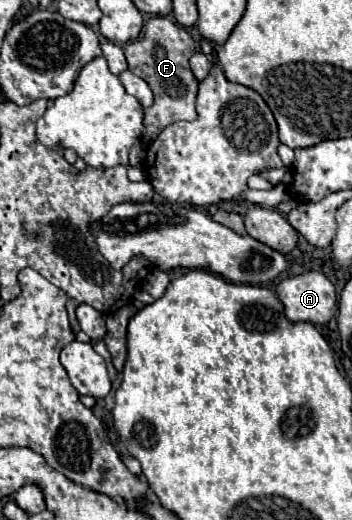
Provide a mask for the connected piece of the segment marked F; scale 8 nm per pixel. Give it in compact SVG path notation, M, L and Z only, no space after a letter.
M168 16L150 18L144 24L144 38L124 44L124 56L128 60L128 70L144 78L154 92L154 104L144 110L144 142L156 140L156 136L170 124L178 120L196 118L196 90L198 80L190 70L190 56L196 52L196 44L184 26L176 24Z

